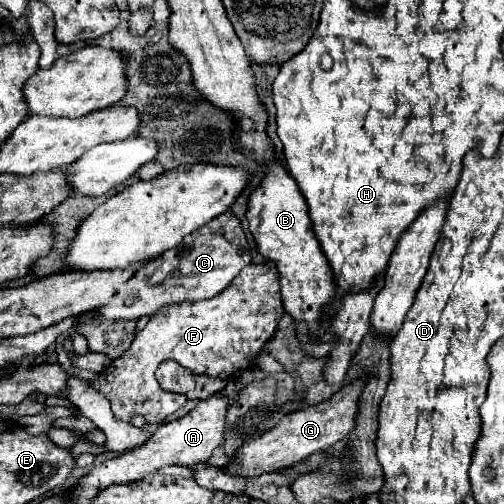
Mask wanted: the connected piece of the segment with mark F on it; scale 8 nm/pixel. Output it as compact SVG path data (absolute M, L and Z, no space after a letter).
M274 262L250 264L232 280L228 290L222 290L208 302L164 306L138 332L130 350L100 372L92 386L110 400L116 418L124 418L126 422L132 414L142 414L150 424L158 424L186 404L186 396L168 392L156 382L154 372L160 362L174 358L196 374L206 372L214 378L230 378L238 370L248 368L260 354L264 344L274 336L282 314L284 308Z

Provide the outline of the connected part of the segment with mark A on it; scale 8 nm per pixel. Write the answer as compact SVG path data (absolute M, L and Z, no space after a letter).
M210 396L208 400L202 400L196 404L194 410L190 410L186 416L168 422L156 430L156 434L140 448L130 450L118 458L106 460L100 466L94 466L88 476L80 478L76 492L72 494L70 502L92 502L96 494L112 484L124 484L134 482L136 478L144 478L148 474L158 472L164 466L172 464L184 464L192 466L192 462L200 462L204 458L210 458L212 452L224 442L224 430L226 430L226 412L234 402L228 396Z

